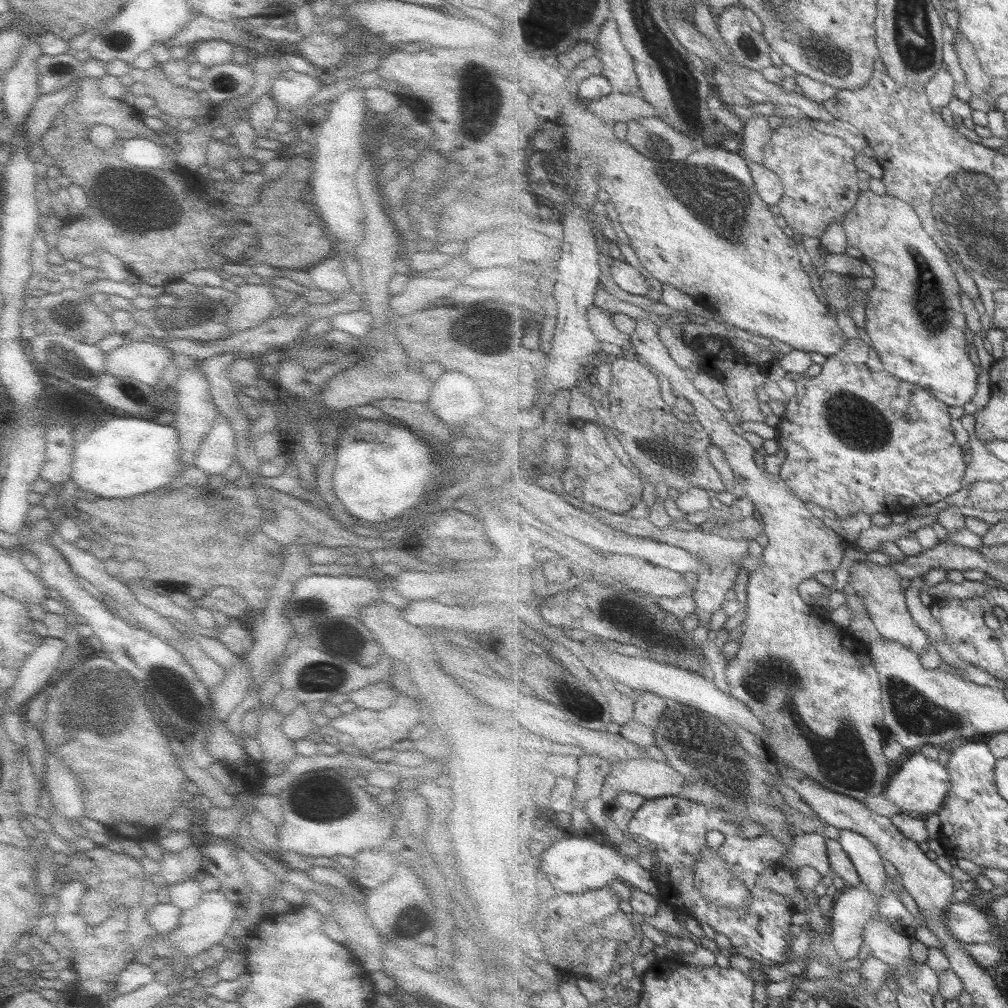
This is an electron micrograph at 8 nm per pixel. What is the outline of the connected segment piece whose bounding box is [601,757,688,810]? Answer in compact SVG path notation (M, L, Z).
M635 758L622 760L612 765L612 773L607 776L602 788L602 800L611 810L616 802L616 796L622 792L635 793L648 799L665 798L669 796L681 796L684 794L688 780L675 767L661 763L650 758Z

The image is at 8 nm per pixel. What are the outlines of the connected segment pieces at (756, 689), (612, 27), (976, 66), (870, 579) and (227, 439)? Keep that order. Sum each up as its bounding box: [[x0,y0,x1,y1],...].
[[630,311,891,801],[595,18,641,94],[953,27,995,109],[848,560,930,654],[195,413,235,475]]

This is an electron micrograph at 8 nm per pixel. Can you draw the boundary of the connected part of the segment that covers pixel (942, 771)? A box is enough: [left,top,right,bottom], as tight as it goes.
[884,751,951,816]

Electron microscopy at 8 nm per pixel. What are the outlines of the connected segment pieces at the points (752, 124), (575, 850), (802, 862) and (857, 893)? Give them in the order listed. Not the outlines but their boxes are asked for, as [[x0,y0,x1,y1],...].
[[742,114,773,164],[541,834,662,896],[782,832,833,876],[831,884,882,960]]

